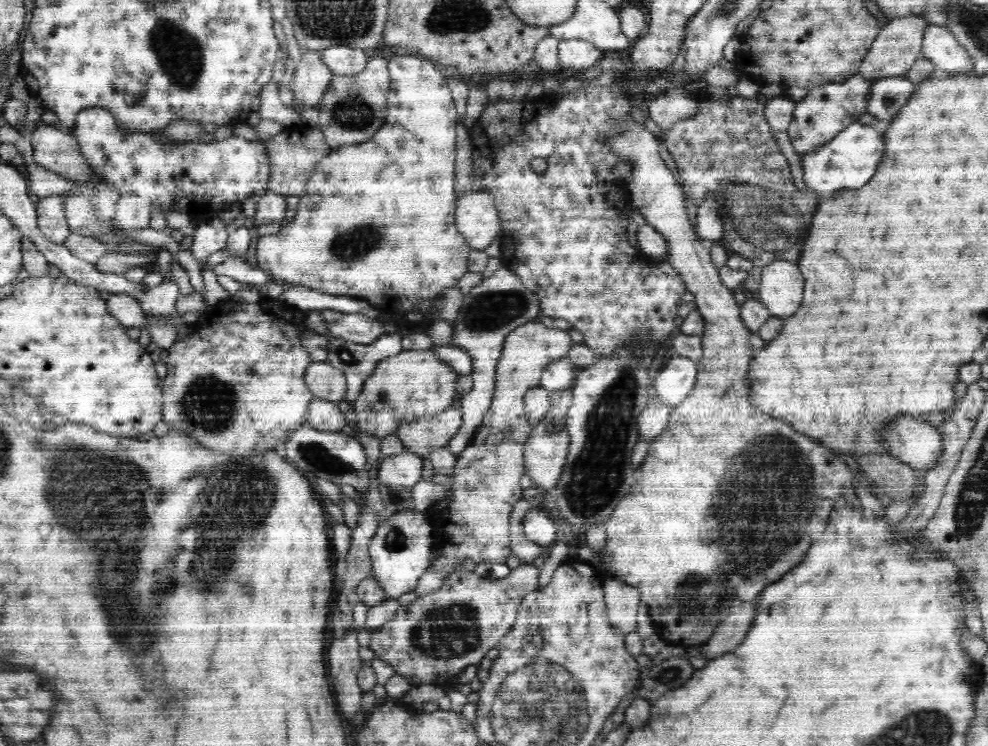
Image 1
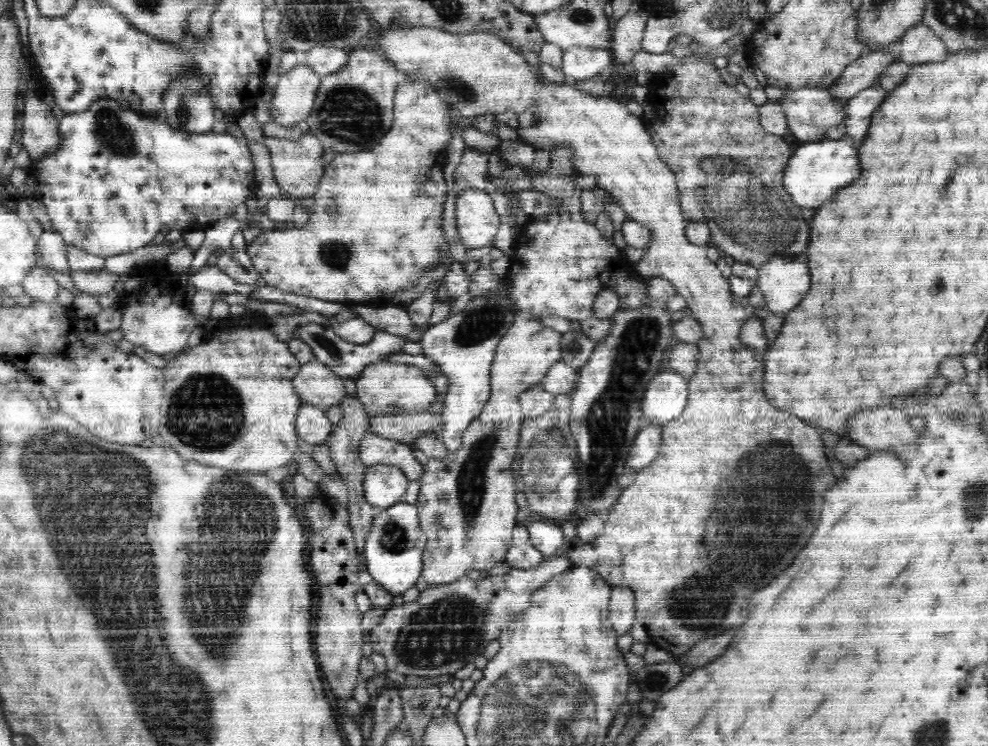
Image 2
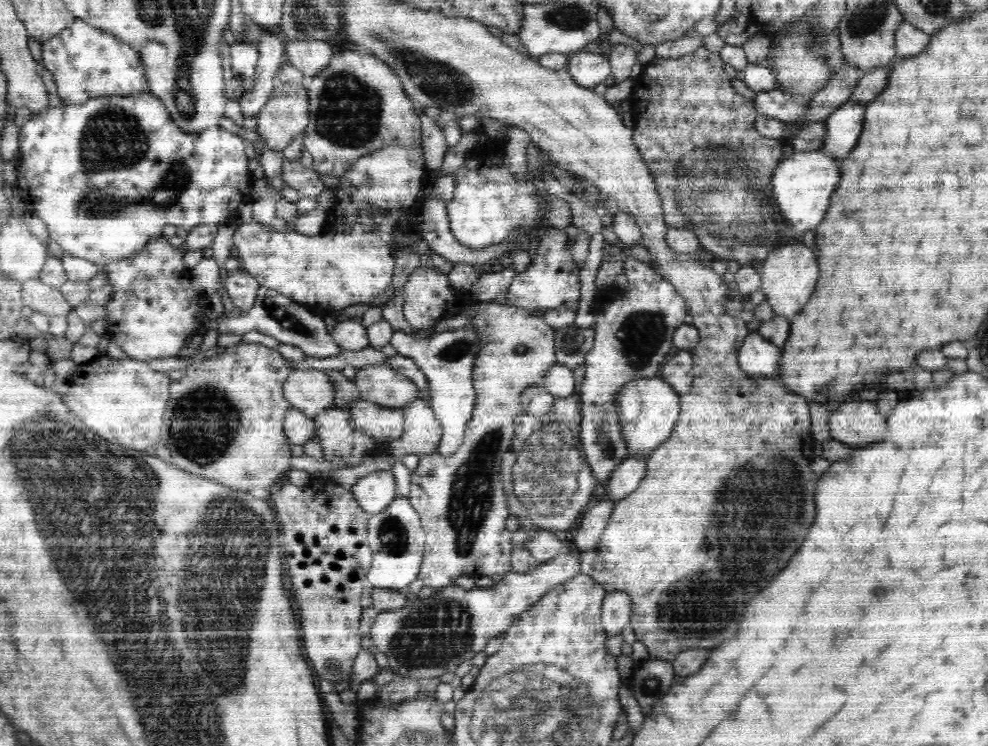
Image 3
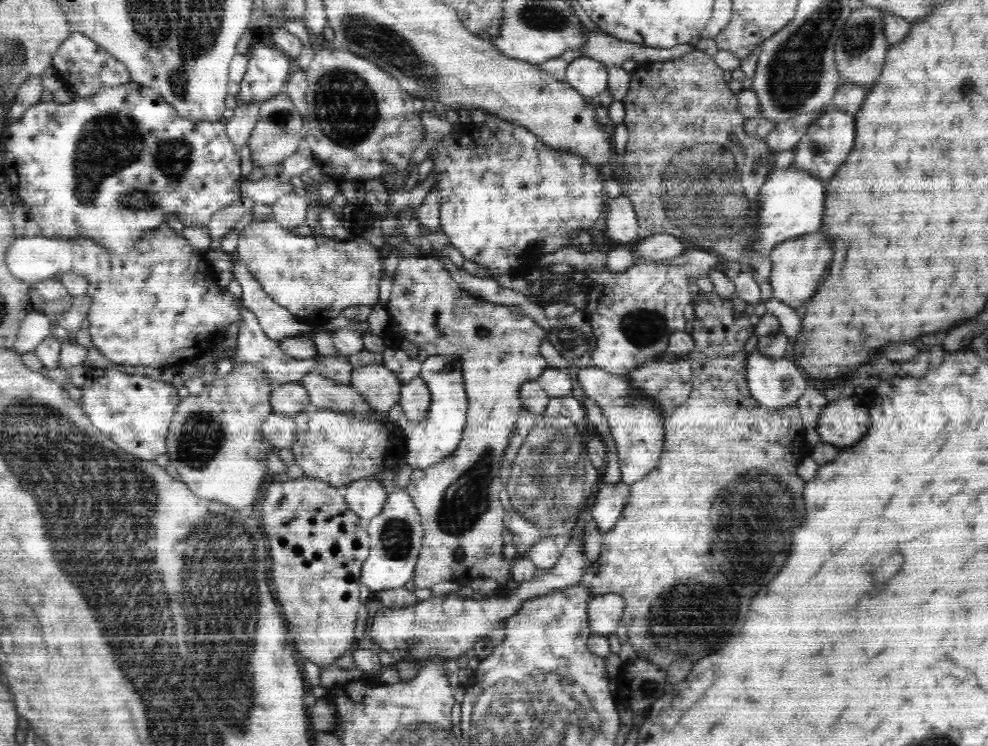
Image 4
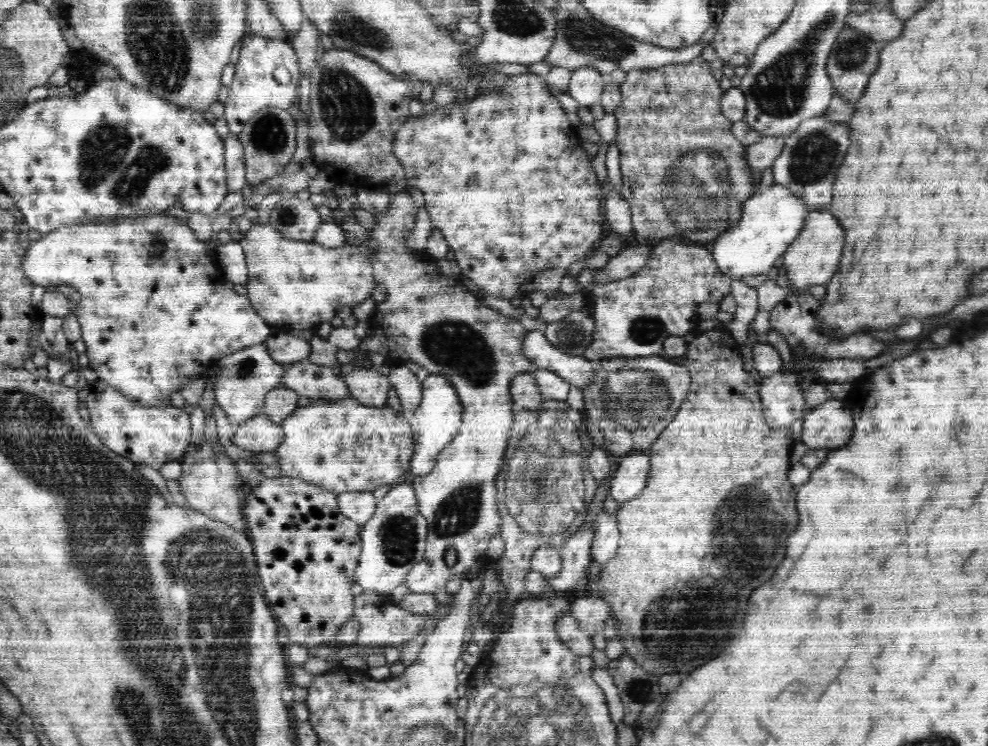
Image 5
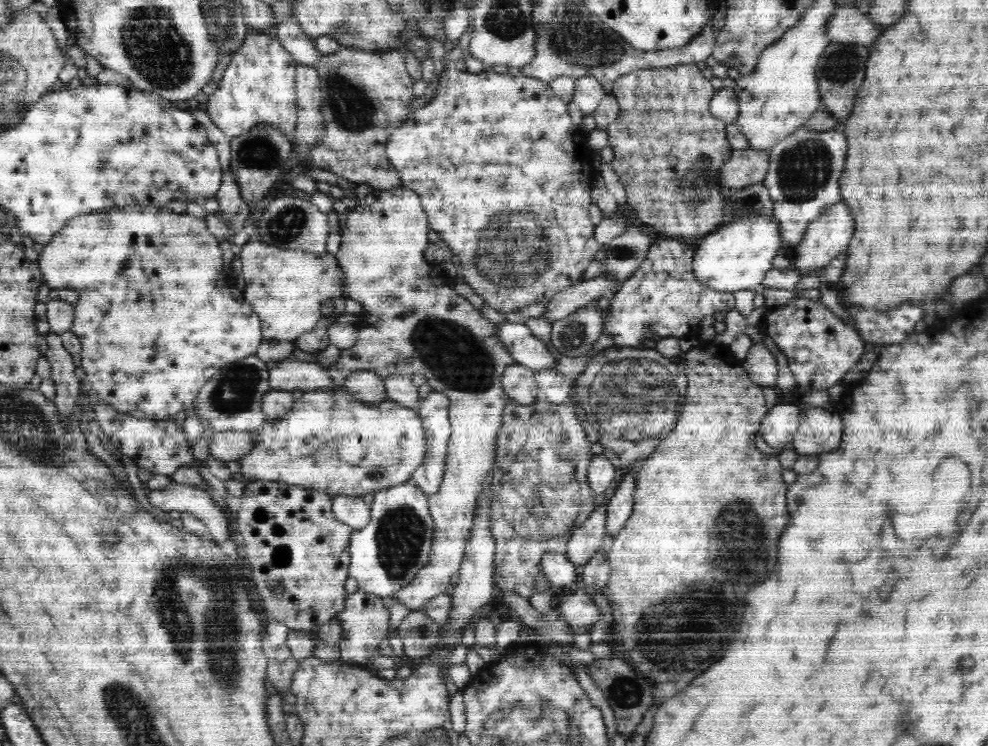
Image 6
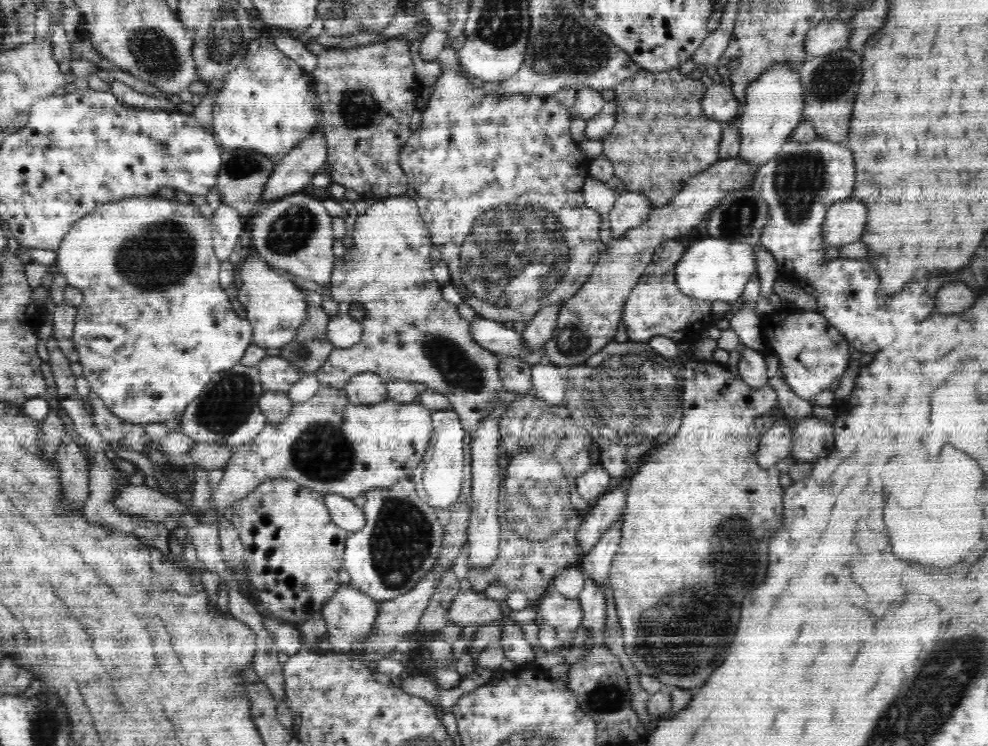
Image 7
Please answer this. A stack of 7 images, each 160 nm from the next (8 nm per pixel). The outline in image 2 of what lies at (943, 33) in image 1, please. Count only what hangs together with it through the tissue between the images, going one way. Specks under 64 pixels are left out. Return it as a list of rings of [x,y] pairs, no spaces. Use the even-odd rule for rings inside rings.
[[[924,24],[908,28],[901,36],[900,61],[914,65],[940,62],[947,54],[946,45]]]

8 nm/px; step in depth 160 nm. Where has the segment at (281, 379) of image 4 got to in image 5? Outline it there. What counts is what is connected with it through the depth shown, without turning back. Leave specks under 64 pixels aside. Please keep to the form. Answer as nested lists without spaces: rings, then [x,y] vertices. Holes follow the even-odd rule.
[[[260,342],[256,346],[238,350],[226,358],[218,361],[218,372],[215,377],[207,375],[207,381],[214,384],[215,403],[224,410],[230,421],[242,425],[244,422],[262,414],[265,405],[265,396],[278,387],[281,381],[284,369],[288,364],[278,364],[267,351],[265,342]]]

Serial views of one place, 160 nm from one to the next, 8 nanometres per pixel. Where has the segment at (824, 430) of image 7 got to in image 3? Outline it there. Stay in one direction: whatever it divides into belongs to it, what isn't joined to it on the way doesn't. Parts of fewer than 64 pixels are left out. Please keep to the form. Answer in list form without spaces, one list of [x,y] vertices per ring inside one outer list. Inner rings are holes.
[[[846,402],[828,418],[832,439],[859,448],[864,444],[882,442],[889,433],[886,418],[872,402]]]

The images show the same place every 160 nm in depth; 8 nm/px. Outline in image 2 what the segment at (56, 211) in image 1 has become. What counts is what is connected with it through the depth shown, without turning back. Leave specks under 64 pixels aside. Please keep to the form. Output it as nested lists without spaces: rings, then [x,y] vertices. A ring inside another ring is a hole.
[[[44,230],[37,240],[37,252],[40,252],[39,264],[47,271],[70,274],[67,261],[67,246],[57,230]]]

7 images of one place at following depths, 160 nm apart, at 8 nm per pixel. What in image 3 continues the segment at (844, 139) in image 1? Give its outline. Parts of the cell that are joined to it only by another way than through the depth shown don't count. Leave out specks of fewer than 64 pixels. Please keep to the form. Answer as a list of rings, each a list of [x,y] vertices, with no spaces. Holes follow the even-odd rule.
[[[812,149],[807,152],[794,153],[791,158],[784,159],[778,166],[771,180],[771,189],[776,201],[778,211],[782,213],[786,224],[793,224],[798,239],[808,232],[814,230],[822,216],[826,214],[828,200],[834,192],[834,186],[840,180],[840,162],[842,160],[830,157],[825,150]]]

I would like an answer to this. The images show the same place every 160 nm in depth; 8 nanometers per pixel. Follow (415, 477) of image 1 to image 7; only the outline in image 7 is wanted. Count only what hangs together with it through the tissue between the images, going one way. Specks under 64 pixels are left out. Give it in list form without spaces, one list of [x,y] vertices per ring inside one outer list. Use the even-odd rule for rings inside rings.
[[[338,493],[325,495],[325,505],[328,507],[333,523],[349,534],[364,528],[366,515],[350,498]]]

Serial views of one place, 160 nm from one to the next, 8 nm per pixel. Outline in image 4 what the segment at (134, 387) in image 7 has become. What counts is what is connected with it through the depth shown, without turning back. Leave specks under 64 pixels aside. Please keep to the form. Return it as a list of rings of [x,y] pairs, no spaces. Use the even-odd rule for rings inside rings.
[[[163,224],[156,230],[144,234],[136,243],[133,244],[132,248],[126,251],[122,255],[117,255],[114,251],[108,251],[106,248],[102,247],[100,243],[94,243],[92,239],[74,239],[70,242],[70,239],[60,239],[58,237],[50,238],[47,236],[35,236],[35,237],[15,237],[15,240],[11,242],[10,248],[6,250],[7,267],[10,269],[11,274],[22,280],[24,283],[36,284],[42,280],[54,279],[58,274],[64,275],[67,272],[78,272],[78,275],[86,277],[86,282],[88,282],[87,295],[91,298],[91,305],[87,312],[87,319],[90,322],[89,332],[90,338],[92,338],[93,346],[96,350],[100,350],[104,356],[110,362],[116,364],[127,364],[127,366],[136,366],[140,368],[152,368],[156,373],[156,368],[166,368],[166,366],[184,366],[184,364],[194,363],[194,360],[204,354],[207,350],[211,349],[214,345],[214,340],[220,334],[224,334],[230,326],[236,326],[242,320],[242,315],[240,315],[240,300],[241,298],[236,298],[232,295],[230,291],[218,288],[211,283],[207,283],[201,277],[202,270],[208,270],[209,264],[204,259],[203,252],[196,251],[184,236],[179,236],[174,233],[174,229],[171,229],[168,224]]]

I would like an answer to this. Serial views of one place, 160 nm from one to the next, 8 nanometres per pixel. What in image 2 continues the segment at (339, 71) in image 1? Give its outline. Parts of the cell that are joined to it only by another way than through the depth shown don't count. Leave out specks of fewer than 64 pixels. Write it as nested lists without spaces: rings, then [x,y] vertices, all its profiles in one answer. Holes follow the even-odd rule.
[[[320,45],[308,49],[306,52],[299,53],[301,61],[308,64],[314,72],[322,77],[339,71],[343,66],[346,66],[348,55],[347,49]]]

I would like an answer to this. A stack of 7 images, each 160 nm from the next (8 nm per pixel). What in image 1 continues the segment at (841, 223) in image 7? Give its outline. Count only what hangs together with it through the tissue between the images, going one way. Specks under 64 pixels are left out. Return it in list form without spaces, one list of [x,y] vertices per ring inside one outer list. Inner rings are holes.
[[[776,259],[763,267],[758,290],[759,301],[771,312],[771,316],[792,316],[800,308],[802,290],[804,290],[804,276],[797,263]]]

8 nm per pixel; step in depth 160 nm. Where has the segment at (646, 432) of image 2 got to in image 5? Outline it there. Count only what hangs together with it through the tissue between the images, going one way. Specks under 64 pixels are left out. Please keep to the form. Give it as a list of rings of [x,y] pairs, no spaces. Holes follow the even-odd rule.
[[[600,512],[590,524],[594,527],[594,540],[592,542],[591,556],[594,562],[604,565],[612,560],[618,548],[618,534],[616,517]]]

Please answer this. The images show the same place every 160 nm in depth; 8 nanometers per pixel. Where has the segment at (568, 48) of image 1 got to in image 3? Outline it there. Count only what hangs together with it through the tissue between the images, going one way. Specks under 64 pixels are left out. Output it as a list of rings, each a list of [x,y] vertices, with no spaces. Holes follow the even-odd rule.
[[[577,50],[567,61],[574,82],[590,89],[604,82],[611,73],[611,66],[605,51],[584,52]]]

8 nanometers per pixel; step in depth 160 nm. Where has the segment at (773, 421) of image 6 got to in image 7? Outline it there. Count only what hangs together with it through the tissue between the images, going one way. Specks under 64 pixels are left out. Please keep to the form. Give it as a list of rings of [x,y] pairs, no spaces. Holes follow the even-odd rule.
[[[784,418],[777,419],[766,432],[760,434],[757,461],[762,468],[774,471],[774,465],[790,456],[793,426]]]

